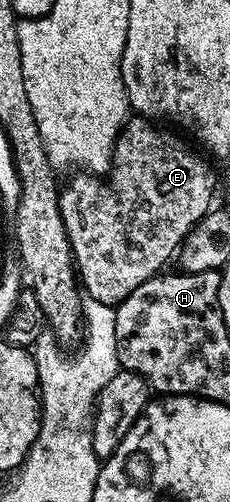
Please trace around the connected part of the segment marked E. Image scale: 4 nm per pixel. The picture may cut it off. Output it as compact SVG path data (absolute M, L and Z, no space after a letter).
M136 115L125 124L120 131L120 137L116 140L116 146L112 152L112 167L110 170L110 178L112 177L112 189L107 189L103 185L101 178L96 175L76 175L68 186L60 189L60 214L62 215L62 223L64 229L68 232L68 242L72 248L72 259L74 268L78 274L79 284L82 286L83 292L89 298L97 300L98 303L111 305L113 307L125 301L136 288L142 283L146 283L150 278L157 276L161 272L160 269L168 260L177 256L178 250L187 242L188 232L203 219L207 213L213 208L212 202L212 173L208 170L208 165L199 157L201 154L195 148L187 149L178 138L175 132L167 133L164 129L155 129L155 124L149 123L145 118Z

